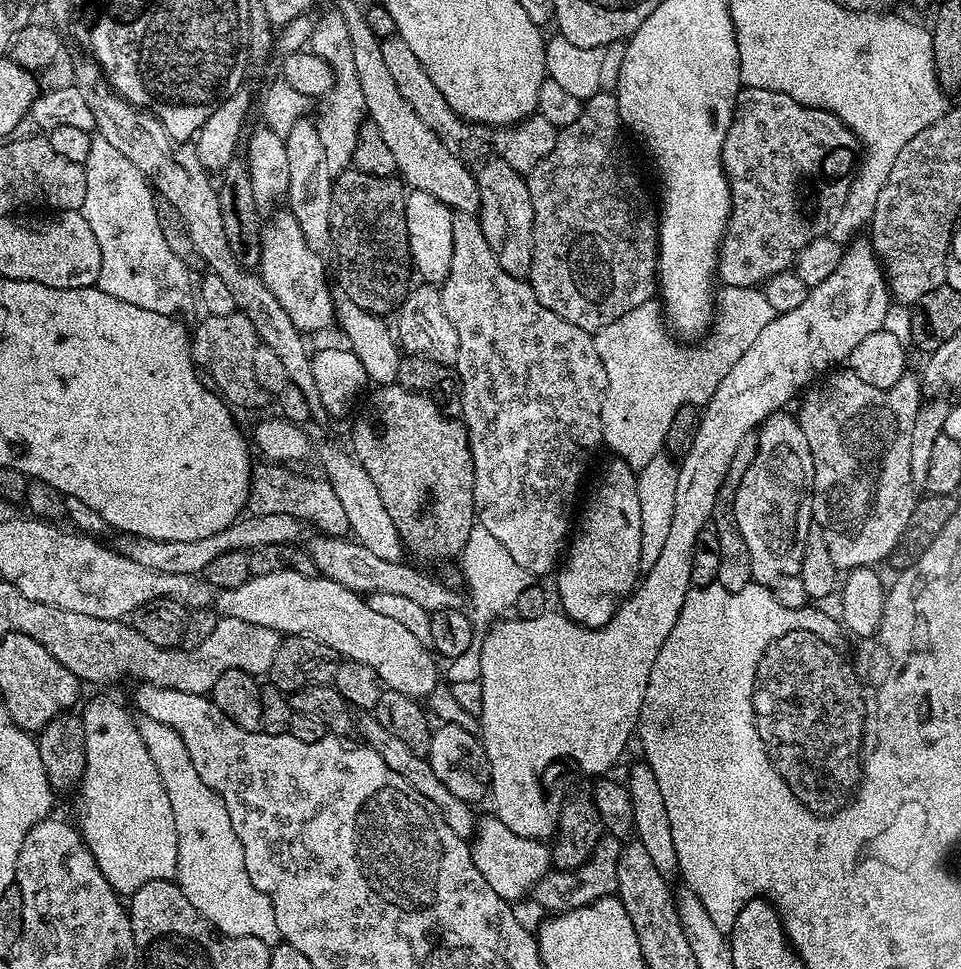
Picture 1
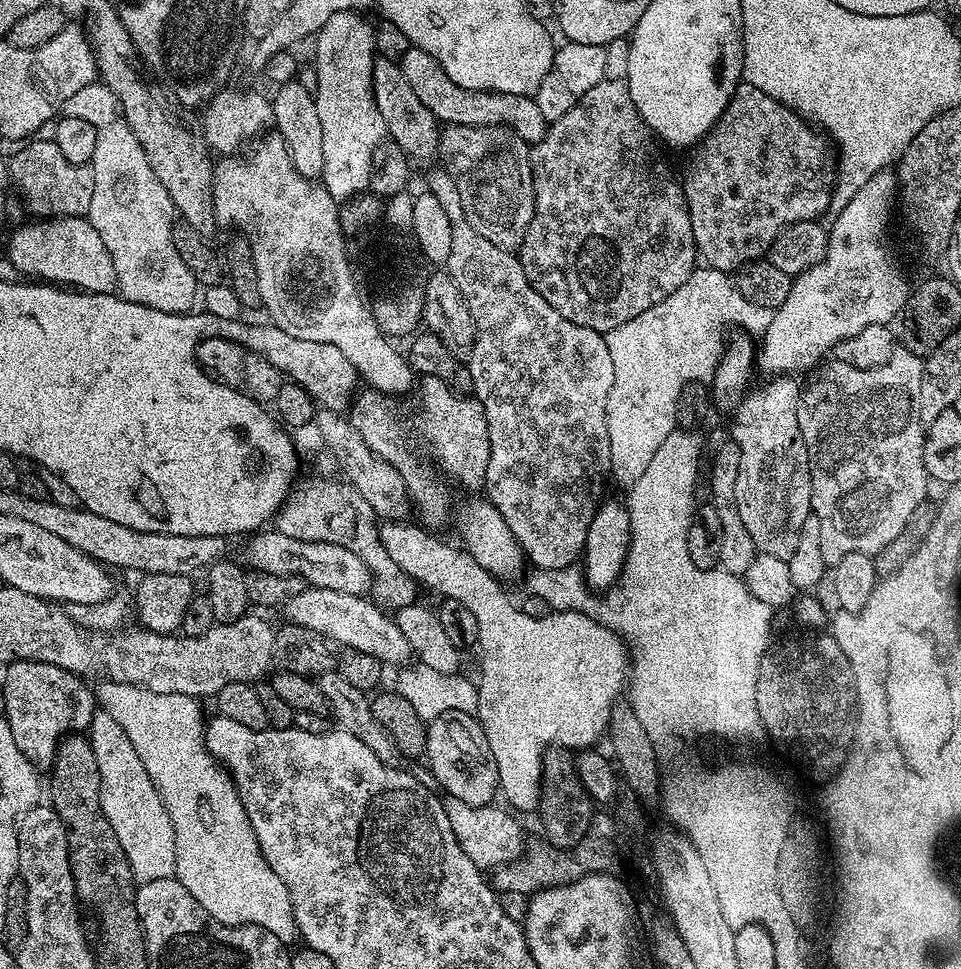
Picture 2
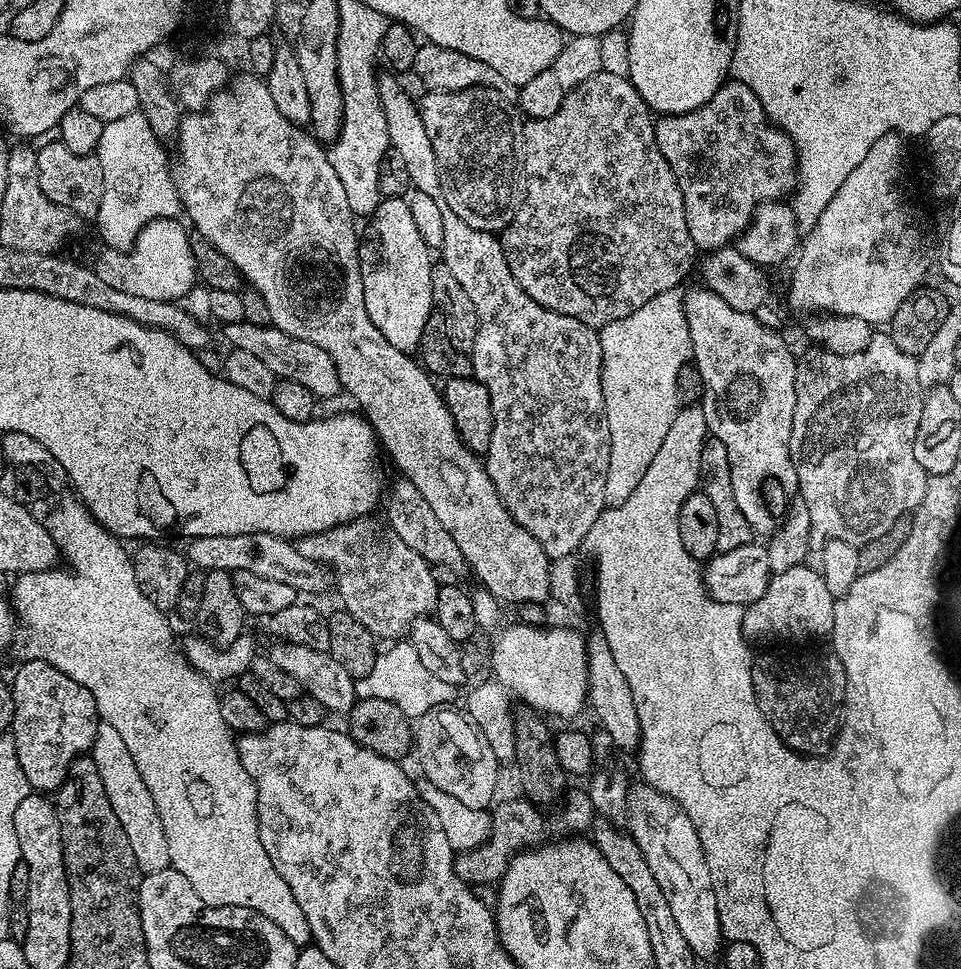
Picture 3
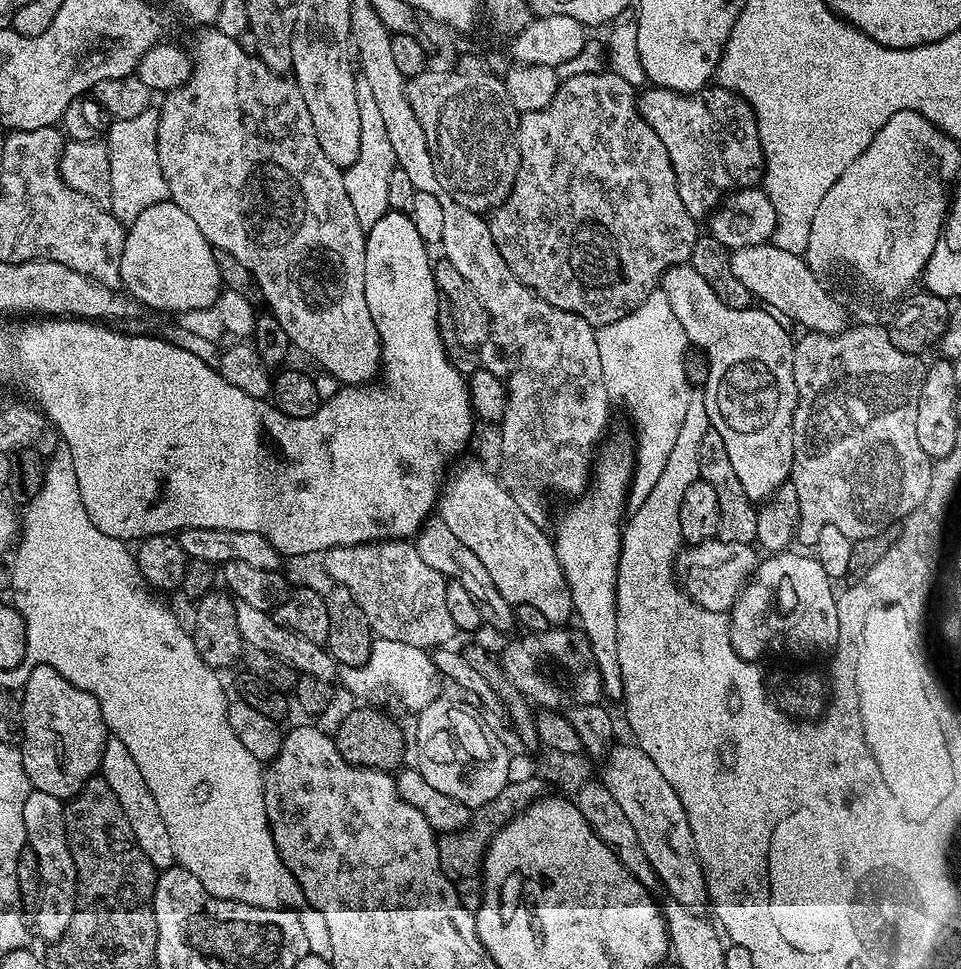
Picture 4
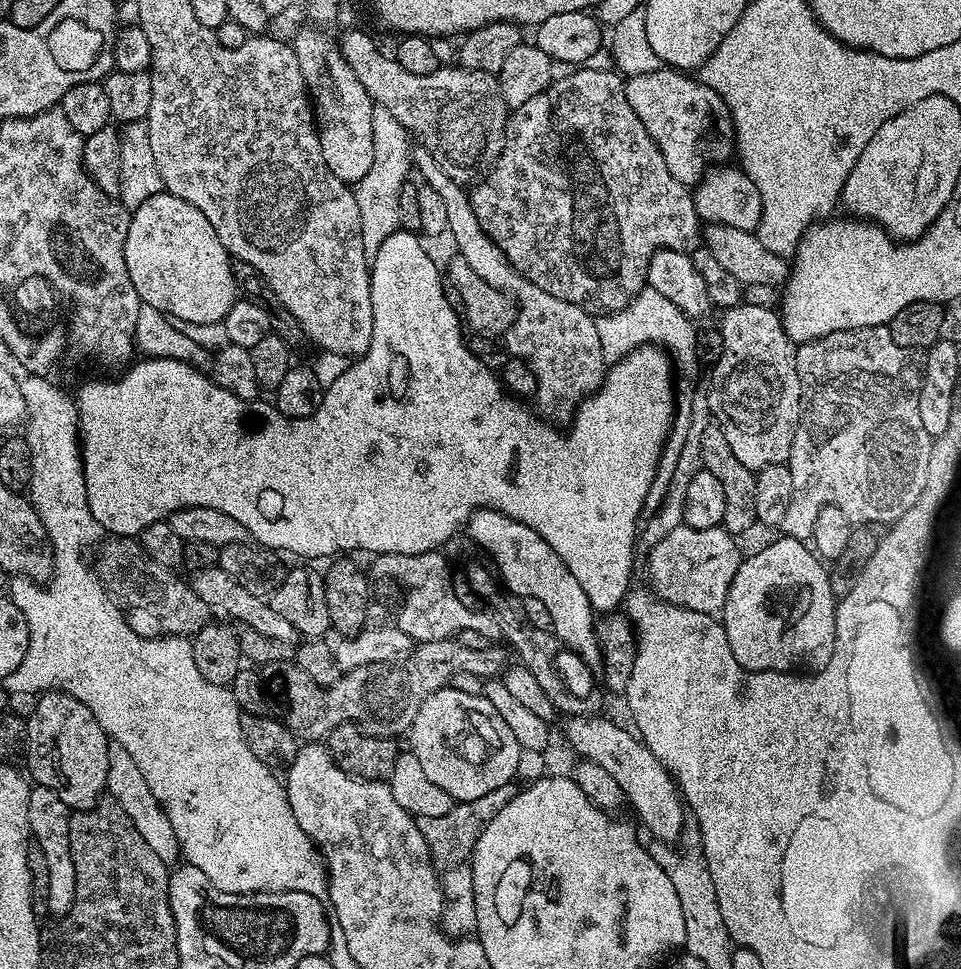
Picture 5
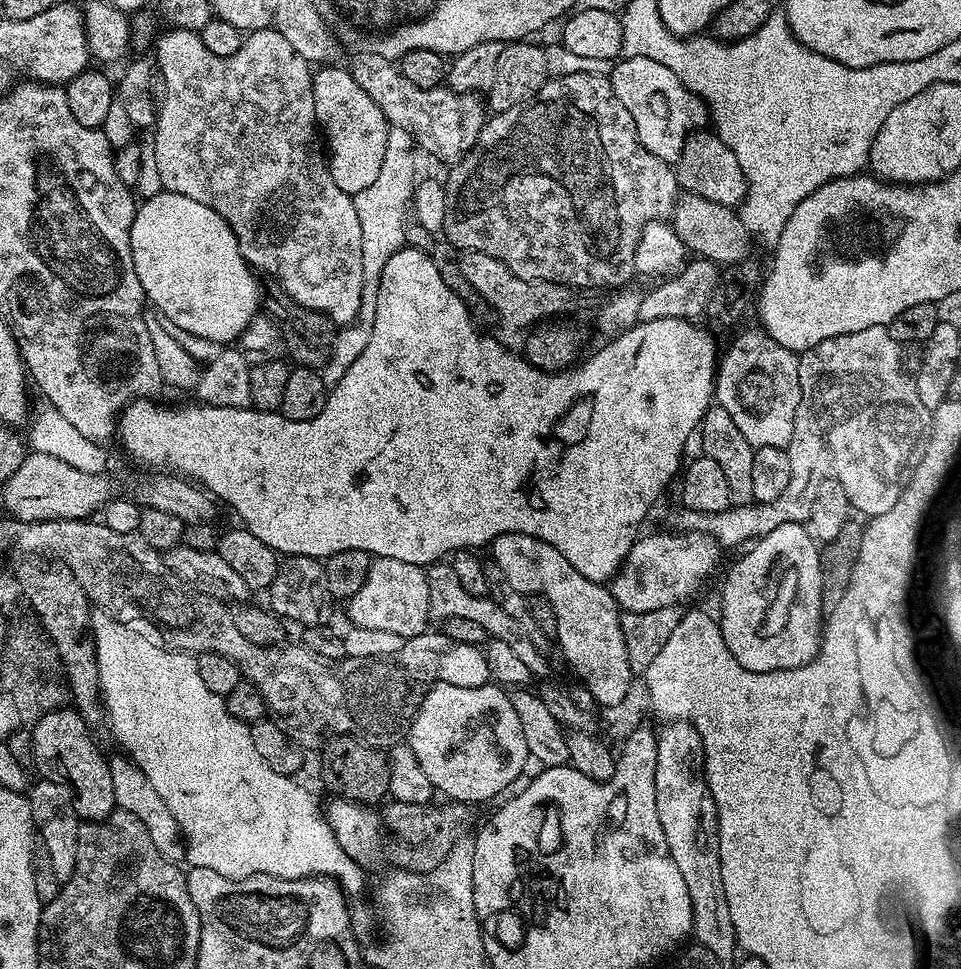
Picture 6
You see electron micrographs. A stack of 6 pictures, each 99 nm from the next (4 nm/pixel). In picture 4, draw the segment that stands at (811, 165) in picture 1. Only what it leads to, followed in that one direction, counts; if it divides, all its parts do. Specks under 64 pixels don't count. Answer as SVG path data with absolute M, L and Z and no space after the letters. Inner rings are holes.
M655 86L643 91L638 96L642 118L666 146L682 206L696 221L711 217L733 189L754 188L765 179L756 115L741 96L719 86L690 93Z

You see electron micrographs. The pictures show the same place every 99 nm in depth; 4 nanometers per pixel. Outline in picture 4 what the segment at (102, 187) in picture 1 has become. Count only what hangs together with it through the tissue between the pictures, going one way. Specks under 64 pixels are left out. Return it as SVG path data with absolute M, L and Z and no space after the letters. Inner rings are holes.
M149 108L137 117L112 120L106 133L105 144L110 153L110 210L121 224L127 226L134 217L167 199L168 187L158 163L157 128L160 113Z

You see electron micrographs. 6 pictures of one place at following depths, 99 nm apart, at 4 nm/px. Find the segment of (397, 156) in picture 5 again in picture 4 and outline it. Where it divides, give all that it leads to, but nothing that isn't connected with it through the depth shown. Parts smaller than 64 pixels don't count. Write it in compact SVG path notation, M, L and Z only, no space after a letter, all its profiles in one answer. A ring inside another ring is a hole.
M363 78L357 79L356 97L358 98L361 142L358 145L358 158L351 166L343 169L343 173L346 194L350 194L350 206L354 206L354 214L358 217L358 222L367 230L374 226L374 222L378 222L378 218L382 218L390 211L386 189L390 186L390 174L396 168L396 159L394 158L394 150L390 146L390 138L386 135L386 125L382 119L382 113L378 110L374 93L370 91L370 82L366 82Z

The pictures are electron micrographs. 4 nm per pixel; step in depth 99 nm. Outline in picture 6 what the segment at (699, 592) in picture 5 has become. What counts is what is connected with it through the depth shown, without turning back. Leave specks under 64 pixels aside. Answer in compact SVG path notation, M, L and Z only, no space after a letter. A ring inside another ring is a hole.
M656 532L653 536L641 535L631 546L619 570L610 581L612 597L625 612L660 610L663 607L684 606L684 603L707 582L712 571L720 564L721 545L706 532Z

